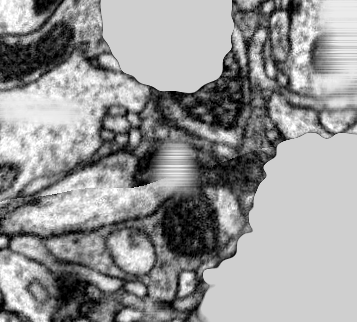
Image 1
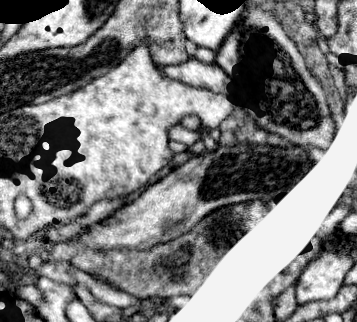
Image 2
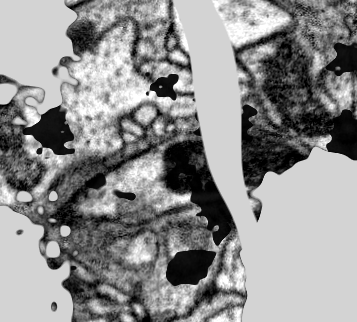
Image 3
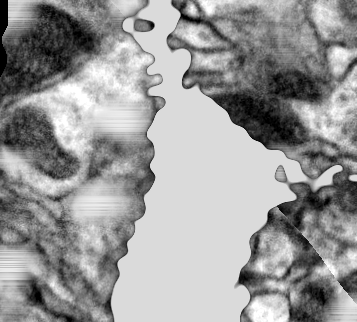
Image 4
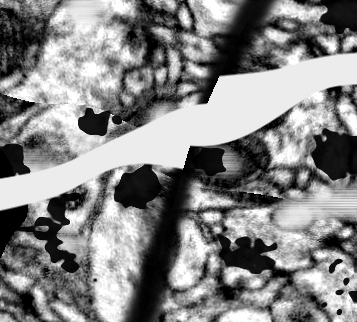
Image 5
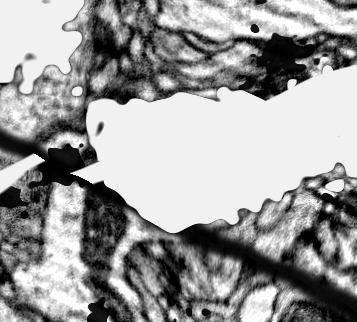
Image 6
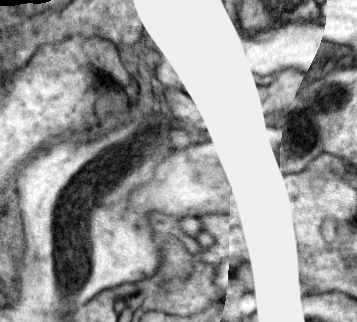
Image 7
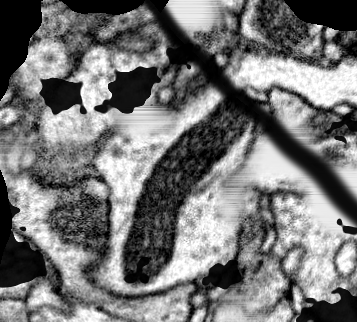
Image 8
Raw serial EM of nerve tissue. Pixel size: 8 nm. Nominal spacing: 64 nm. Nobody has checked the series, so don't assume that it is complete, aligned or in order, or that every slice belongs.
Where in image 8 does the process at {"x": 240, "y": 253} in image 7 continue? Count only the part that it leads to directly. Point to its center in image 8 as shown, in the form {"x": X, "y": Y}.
{"x": 292, "y": 261}

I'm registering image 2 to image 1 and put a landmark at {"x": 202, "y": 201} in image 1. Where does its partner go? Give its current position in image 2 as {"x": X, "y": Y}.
{"x": 234, "y": 209}

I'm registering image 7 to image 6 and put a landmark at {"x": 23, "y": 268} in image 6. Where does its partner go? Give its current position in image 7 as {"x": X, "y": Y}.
{"x": 0, "y": 313}

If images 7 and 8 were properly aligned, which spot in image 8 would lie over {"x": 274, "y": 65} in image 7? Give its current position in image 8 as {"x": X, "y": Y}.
{"x": 271, "y": 86}

